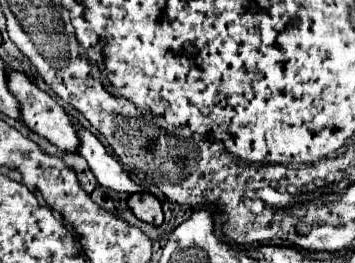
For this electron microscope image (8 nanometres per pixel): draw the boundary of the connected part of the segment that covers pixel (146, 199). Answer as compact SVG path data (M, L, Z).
M137 192L137 194L131 194L129 200L127 200L129 208L133 210L133 214L151 224L151 226L161 226L163 224L163 210L161 210L161 202L149 194L149 192Z

